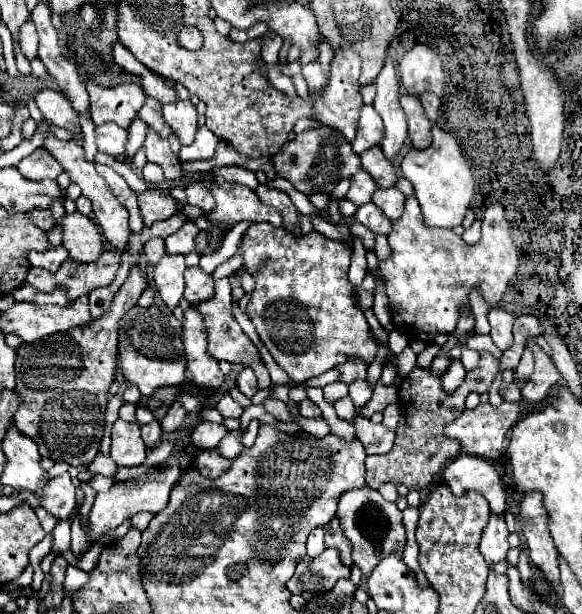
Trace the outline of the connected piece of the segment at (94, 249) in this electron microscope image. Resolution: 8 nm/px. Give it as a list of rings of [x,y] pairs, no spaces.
[[[82,213],[66,215],[62,221],[64,229],[64,247],[68,249],[70,257],[80,263],[94,263],[100,253],[104,251],[104,241],[100,229]]]

